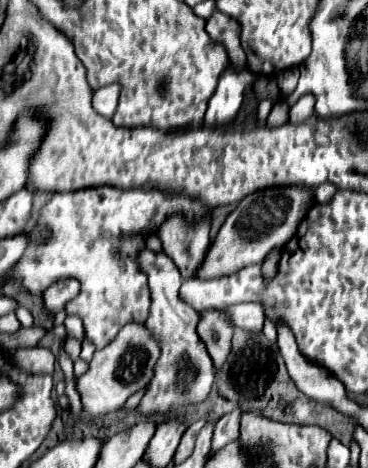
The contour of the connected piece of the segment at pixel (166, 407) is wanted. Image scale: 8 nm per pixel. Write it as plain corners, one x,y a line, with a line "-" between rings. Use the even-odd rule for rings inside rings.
141,249
137,253
137,263
149,275
153,307
151,307
149,319
145,321
145,327
151,333
151,337
157,339
161,347
161,357
153,369
151,381
147,383
145,395
141,397
135,411
141,415
151,415
151,413
167,415
189,405
199,405
209,397
213,381
215,381
213,361
207,353
203,339
197,333
199,313
193,311
189,305
181,303
181,299
177,297
183,277
177,271
177,265
173,263
173,259
165,255
165,251
157,253
151,249

